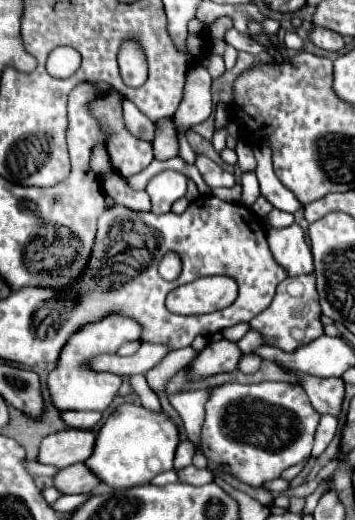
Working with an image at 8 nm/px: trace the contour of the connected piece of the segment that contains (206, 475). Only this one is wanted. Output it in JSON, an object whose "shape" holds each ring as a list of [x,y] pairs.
{"shape":[[[187,466],[185,470],[179,470],[179,480],[185,482],[185,484],[191,484],[191,486],[203,486],[203,484],[209,484],[213,480],[213,472],[211,470],[201,470],[201,468],[195,468],[195,466]]]}

